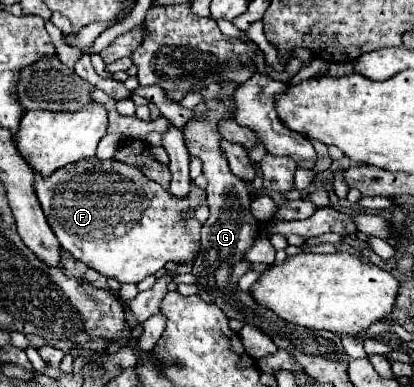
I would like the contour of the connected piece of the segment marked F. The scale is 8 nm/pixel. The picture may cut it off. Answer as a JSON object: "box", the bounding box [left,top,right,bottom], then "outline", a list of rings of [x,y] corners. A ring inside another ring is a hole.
{"box":[33,156,205,284],"outline":[[[93,156],[83,162],[69,164],[53,172],[53,176],[49,178],[35,174],[33,186],[47,222],[61,242],[61,248],[71,252],[89,268],[101,272],[107,278],[115,278],[121,284],[137,284],[143,278],[161,270],[167,262],[193,264],[195,256],[199,254],[201,224],[195,220],[195,206],[205,200],[205,192],[199,190],[195,184],[191,186],[187,198],[173,198],[157,182],[149,180],[141,170],[113,158],[99,160]],[[183,212],[189,214],[187,220],[183,220]]]}

